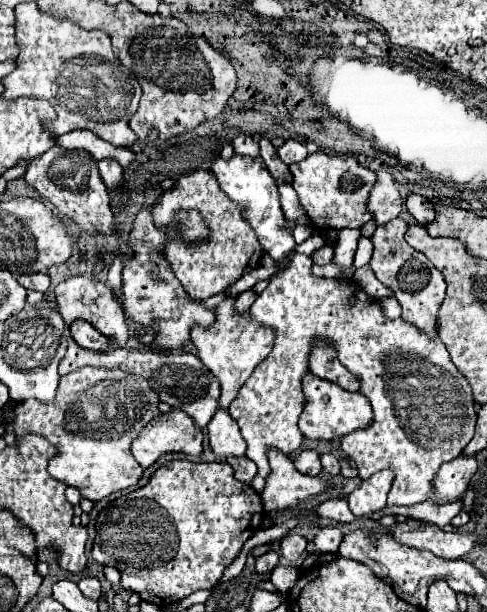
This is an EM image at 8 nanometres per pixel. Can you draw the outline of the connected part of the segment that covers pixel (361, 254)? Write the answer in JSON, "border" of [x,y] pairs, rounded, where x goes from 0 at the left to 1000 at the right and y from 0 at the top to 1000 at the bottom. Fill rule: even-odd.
{"border":[[[743,389],[731,408],[731,418],[727,418],[727,435],[731,438],[752,435],[760,428],[760,418],[764,418],[764,395],[756,389]]]}

